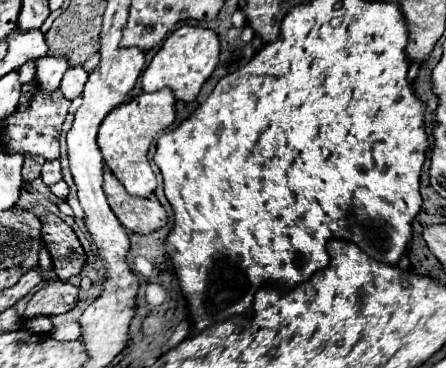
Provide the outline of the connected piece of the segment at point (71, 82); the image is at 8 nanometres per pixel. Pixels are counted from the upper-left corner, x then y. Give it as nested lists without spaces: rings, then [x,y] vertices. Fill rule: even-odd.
[[[80,66],[70,68],[70,70],[66,70],[66,74],[62,78],[60,90],[68,100],[74,100],[74,98],[78,98],[82,94],[82,88],[84,88],[86,80],[88,80],[88,72],[84,68],[80,68]]]

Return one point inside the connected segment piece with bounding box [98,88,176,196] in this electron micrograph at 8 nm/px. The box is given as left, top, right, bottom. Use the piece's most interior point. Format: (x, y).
(124, 137)

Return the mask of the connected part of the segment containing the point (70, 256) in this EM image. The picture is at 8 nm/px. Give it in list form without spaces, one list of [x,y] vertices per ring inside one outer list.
[[[56,214],[42,216],[42,240],[52,256],[54,272],[60,280],[76,276],[86,260],[86,254],[74,230]]]

